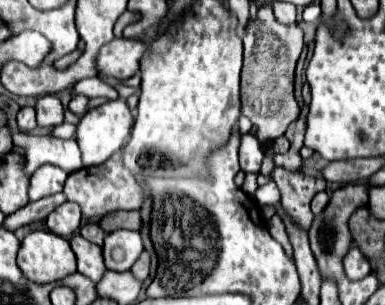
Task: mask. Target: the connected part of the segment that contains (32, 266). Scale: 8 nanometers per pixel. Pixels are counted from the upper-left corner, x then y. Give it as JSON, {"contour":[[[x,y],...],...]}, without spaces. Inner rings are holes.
{"contour":[[[36,230],[22,240],[18,250],[18,266],[28,280],[46,284],[76,272],[76,256],[66,238]]]}

